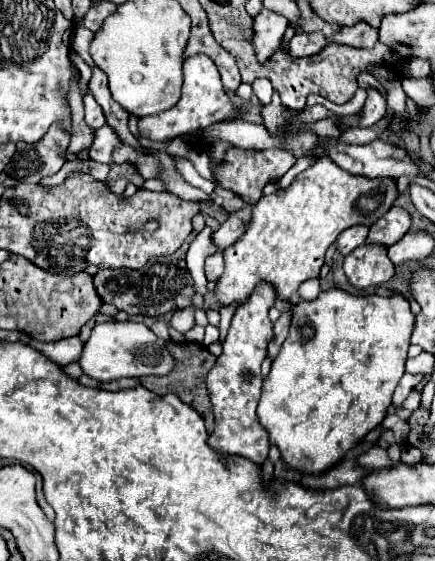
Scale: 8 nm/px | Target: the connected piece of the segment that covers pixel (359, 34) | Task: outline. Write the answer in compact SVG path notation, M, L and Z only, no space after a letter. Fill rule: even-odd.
M356 23L352 27L342 29L340 35L328 39L328 41L336 41L336 43L344 43L344 45L352 45L352 47L364 47L364 49L372 49L378 43L378 29L374 29L372 25L366 23Z

